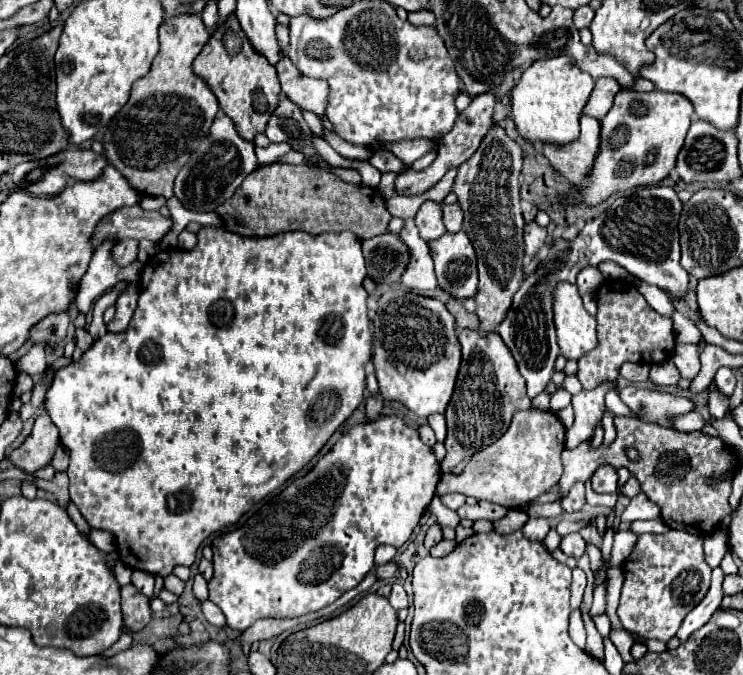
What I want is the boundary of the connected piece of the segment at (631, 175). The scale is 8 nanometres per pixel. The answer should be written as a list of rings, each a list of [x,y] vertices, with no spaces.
[[[618,91],[612,109],[600,119],[600,153],[596,165],[578,191],[560,199],[560,205],[596,207],[610,195],[630,187],[660,183],[676,165],[676,155],[692,125],[694,107],[678,93]]]

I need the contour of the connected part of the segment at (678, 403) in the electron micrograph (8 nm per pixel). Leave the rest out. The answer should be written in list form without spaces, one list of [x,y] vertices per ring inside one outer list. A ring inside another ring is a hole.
[[[632,385],[624,387],[620,391],[620,399],[640,419],[652,419],[646,423],[654,423],[654,425],[662,425],[662,427],[672,427],[674,417],[694,411],[694,401],[684,395],[664,393],[664,391],[656,391],[656,389],[652,389],[652,391],[636,389]]]

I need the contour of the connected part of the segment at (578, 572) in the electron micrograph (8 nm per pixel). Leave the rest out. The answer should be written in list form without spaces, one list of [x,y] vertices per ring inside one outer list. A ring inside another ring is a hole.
[[[574,569],[574,571],[572,571],[572,585],[570,585],[570,591],[572,591],[570,605],[572,605],[574,609],[580,607],[584,587],[586,587],[586,575],[584,575],[584,571],[582,571],[582,569]]]

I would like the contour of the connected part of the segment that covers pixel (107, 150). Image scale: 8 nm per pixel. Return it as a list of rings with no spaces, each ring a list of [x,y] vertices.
[[[198,13],[168,17],[160,25],[160,51],[150,71],[132,85],[128,103],[108,123],[104,133],[104,155],[130,185],[142,195],[172,197],[178,171],[186,165],[190,151],[206,135],[218,111],[218,99],[210,87],[192,71],[192,61],[202,51],[210,33]]]

